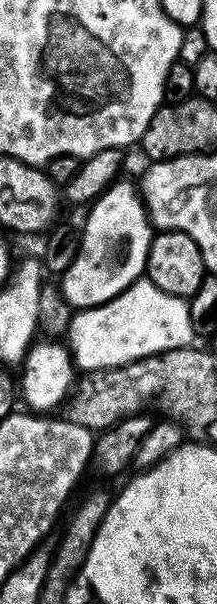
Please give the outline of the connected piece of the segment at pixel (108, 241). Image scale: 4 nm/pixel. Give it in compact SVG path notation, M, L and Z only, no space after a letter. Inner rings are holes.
M115 181L89 208L86 228L80 231L76 261L60 276L62 295L74 309L99 307L143 278L148 249L156 234L137 186Z

